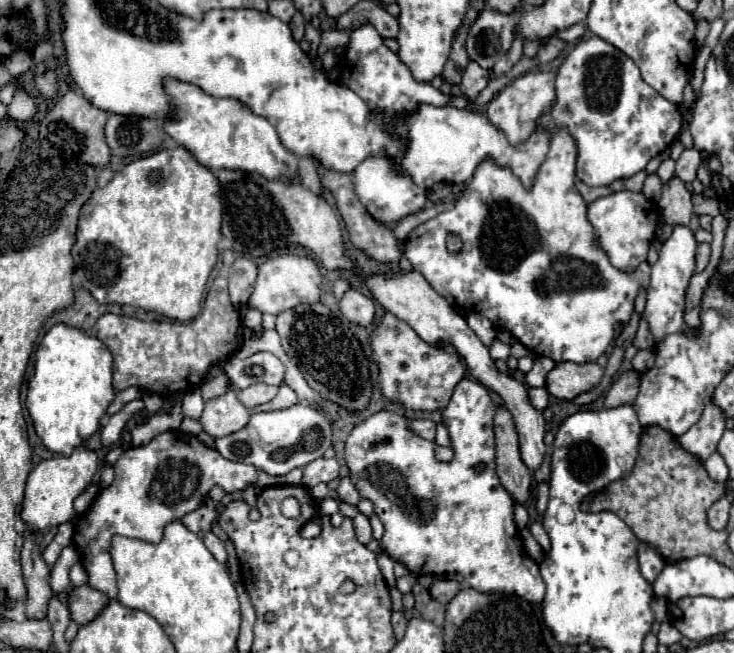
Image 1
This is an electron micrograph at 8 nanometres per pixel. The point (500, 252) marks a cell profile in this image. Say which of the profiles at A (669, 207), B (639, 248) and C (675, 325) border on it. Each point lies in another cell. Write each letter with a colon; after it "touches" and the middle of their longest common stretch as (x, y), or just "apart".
A: apart
B: touches (604, 250)
C: touches (649, 277)

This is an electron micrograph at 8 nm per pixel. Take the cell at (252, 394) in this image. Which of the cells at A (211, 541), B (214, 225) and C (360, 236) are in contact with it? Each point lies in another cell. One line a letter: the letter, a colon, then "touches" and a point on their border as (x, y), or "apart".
A: apart
B: apart
C: apart

